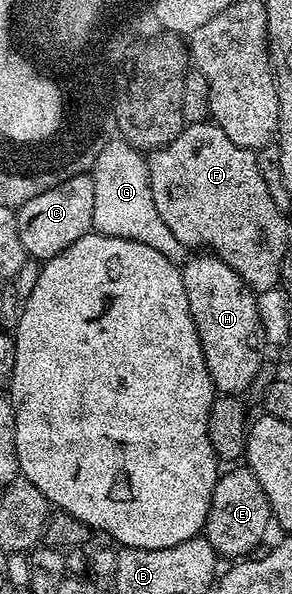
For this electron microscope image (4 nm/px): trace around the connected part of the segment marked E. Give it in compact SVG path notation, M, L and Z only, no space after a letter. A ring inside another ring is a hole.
M231 467L215 485L205 526L205 538L220 558L246 558L258 544L265 541L267 528L272 528L271 504L253 471L246 467Z

